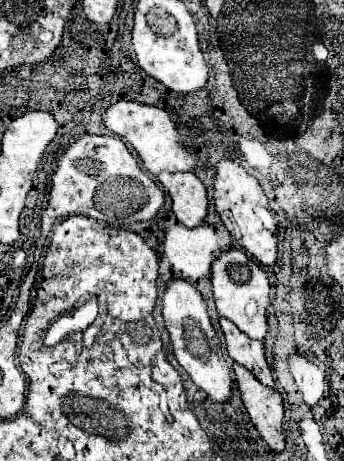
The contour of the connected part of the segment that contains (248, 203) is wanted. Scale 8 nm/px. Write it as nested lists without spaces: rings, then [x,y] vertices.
[[[222,160],[216,168],[214,178],[214,204],[220,220],[228,228],[232,240],[250,252],[262,266],[274,266],[278,260],[278,222],[276,212],[268,206],[268,196],[264,194],[260,182],[250,176],[240,164]]]

